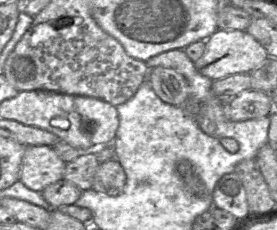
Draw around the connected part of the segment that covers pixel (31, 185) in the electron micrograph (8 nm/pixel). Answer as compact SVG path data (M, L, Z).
M27 146L22 158L19 180L29 189L42 192L48 185L63 179L66 164L51 146Z

